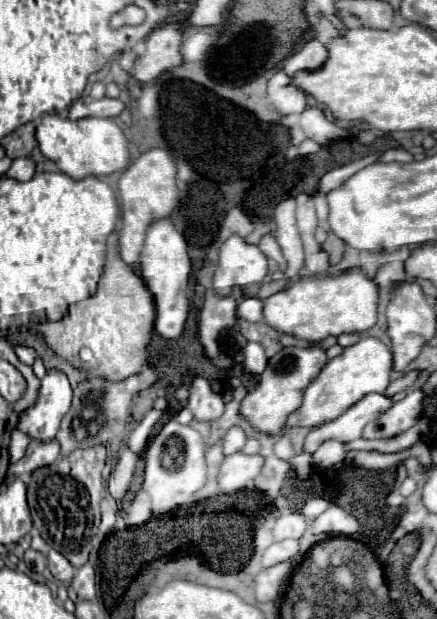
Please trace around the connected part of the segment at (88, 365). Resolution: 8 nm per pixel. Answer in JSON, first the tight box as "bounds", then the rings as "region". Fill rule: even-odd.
{"bounds":[33,233,155,381],"region":[[[111,233],[107,239],[107,261],[97,293],[71,305],[59,323],[43,323],[33,327],[35,333],[41,333],[45,343],[75,369],[83,369],[107,381],[123,381],[141,373],[143,365],[147,363],[147,345],[151,341],[155,321],[153,295],[149,293],[145,281],[135,275],[133,267],[121,261],[117,253],[117,237],[117,233]],[[83,347],[91,351],[87,361],[83,361],[79,355]]]}

